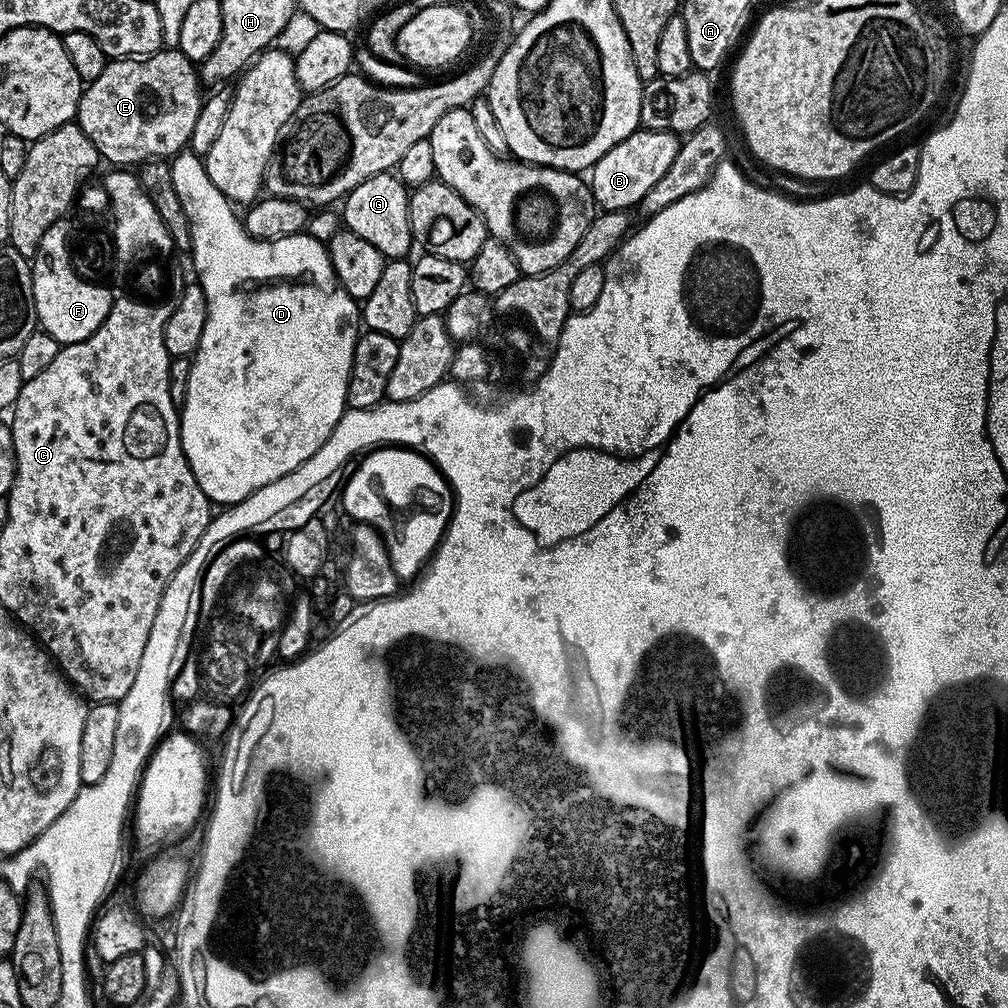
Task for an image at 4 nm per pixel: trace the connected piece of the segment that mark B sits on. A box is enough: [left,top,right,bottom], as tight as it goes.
[590,128,681,212]

